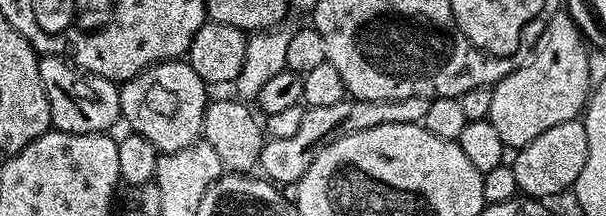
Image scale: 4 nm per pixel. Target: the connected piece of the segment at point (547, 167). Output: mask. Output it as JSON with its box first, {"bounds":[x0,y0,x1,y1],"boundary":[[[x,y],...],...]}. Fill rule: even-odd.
{"bounds":[510,119,589,198],"boundary":[[[582,119],[561,122],[545,130],[545,134],[537,134],[533,142],[514,153],[515,160],[510,161],[513,178],[517,178],[519,192],[527,198],[544,198],[543,196],[559,196],[563,191],[574,189],[581,170],[585,170],[585,162],[589,158],[589,134],[585,134]]]}

